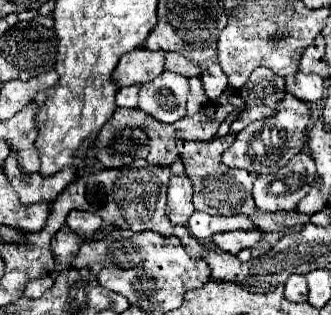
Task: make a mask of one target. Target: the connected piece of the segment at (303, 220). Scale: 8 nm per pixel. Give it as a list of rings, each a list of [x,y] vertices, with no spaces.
[[[229,134],[229,136],[217,138],[217,140],[207,140],[207,142],[179,142],[177,144],[177,152],[185,166],[185,172],[195,186],[195,194],[193,194],[195,208],[201,212],[213,214],[213,216],[245,214],[263,232],[279,232],[283,228],[299,228],[303,224],[307,224],[309,216],[301,214],[297,210],[293,210],[293,212],[263,212],[255,206],[253,196],[251,196],[255,174],[251,174],[247,170],[227,168],[221,164],[221,152],[227,150],[233,144],[233,140],[235,140],[235,136]]]

